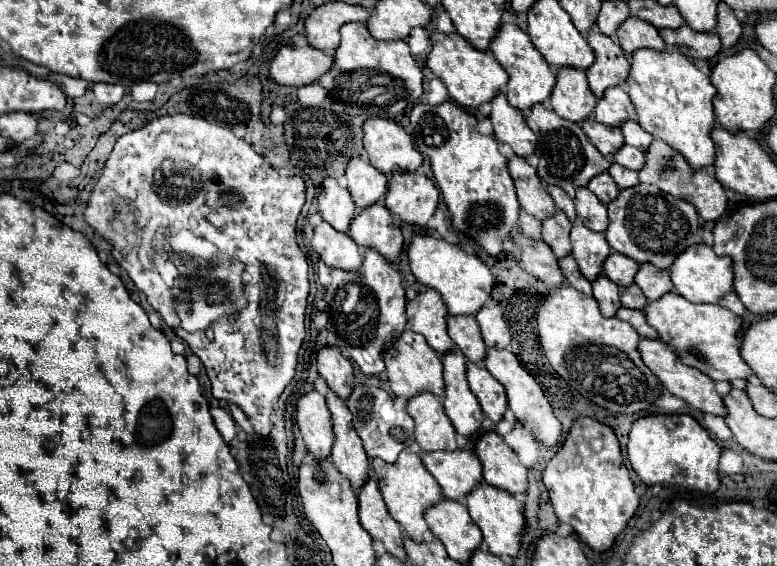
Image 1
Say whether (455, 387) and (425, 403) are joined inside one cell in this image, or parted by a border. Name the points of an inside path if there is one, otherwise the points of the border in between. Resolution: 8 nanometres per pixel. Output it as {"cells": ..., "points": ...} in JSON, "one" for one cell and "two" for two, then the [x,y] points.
{"cells":"two","points":[[442,398],[446,416],[448,416],[448,418],[450,419],[450,422],[452,423],[452,426],[454,426],[454,428],[456,429],[457,434]]}

